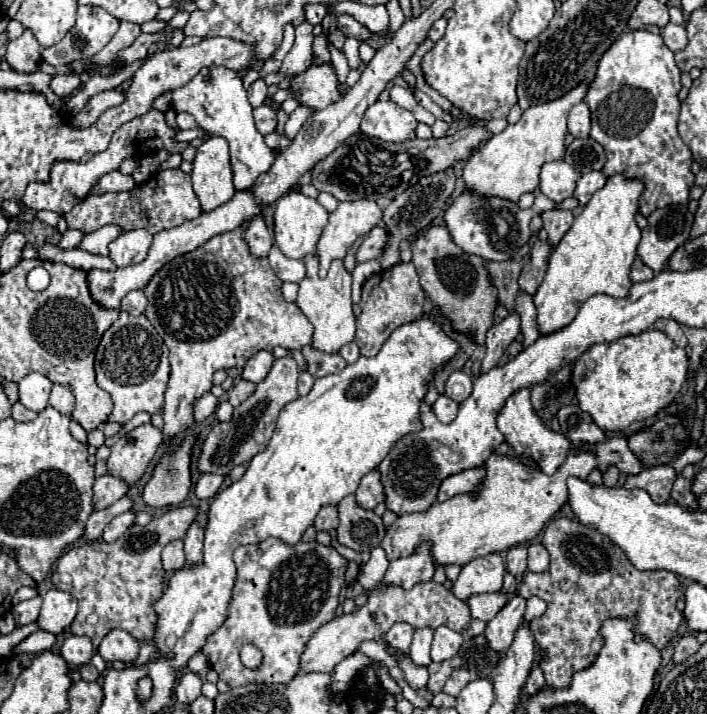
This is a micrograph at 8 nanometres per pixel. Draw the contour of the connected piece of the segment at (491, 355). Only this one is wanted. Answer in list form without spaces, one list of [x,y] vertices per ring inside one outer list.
[[[514,310],[504,320],[494,324],[486,334],[486,356],[482,360],[482,372],[488,372],[494,368],[508,348],[508,344],[518,336],[520,332],[520,314]]]

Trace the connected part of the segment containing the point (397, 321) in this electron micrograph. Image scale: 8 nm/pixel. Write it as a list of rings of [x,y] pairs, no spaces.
[[[396,264],[388,270],[382,270],[374,276],[370,276],[362,286],[362,314],[356,318],[356,344],[360,348],[362,356],[376,356],[382,348],[382,344],[390,338],[390,332],[394,328],[400,328],[402,324],[410,324],[422,316],[424,306],[424,292],[418,284],[418,274],[414,270],[414,264]]]

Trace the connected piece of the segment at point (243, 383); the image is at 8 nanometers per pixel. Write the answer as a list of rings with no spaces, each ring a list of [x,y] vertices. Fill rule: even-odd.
[[[238,380],[230,390],[228,390],[228,402],[232,406],[240,406],[252,392],[254,392],[256,384],[248,382],[248,380]]]

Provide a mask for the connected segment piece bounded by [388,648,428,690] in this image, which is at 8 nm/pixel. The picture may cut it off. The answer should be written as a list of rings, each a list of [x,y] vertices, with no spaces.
[[[388,648],[388,652],[398,660],[398,666],[404,670],[406,682],[408,682],[414,690],[426,688],[426,682],[428,682],[428,668],[424,668],[424,666],[414,666],[408,656],[400,656],[400,654],[396,654],[396,650],[392,650],[392,648]]]

